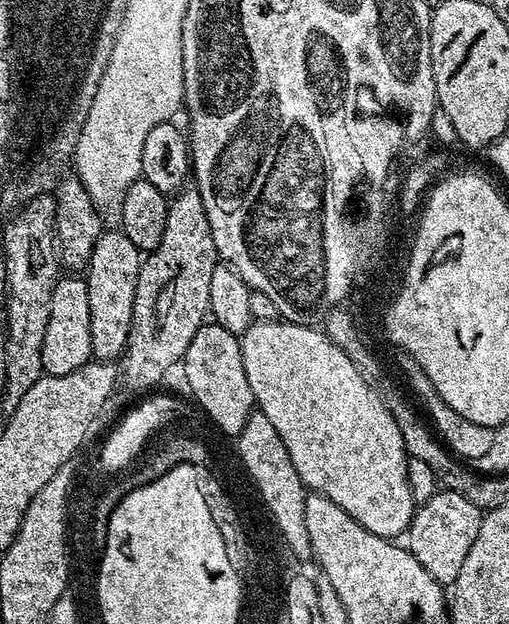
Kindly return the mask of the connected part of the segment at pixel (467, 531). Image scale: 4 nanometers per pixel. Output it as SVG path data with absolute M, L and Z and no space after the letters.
M437 489L430 500L419 503L416 513L412 515L412 522L406 531L406 549L412 553L414 560L434 576L441 586L451 587L454 580L458 580L458 572L470 553L474 540L478 540L478 528L482 512L466 496L458 496L458 492Z

